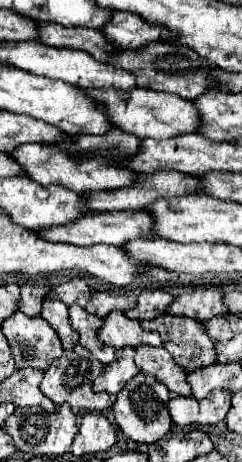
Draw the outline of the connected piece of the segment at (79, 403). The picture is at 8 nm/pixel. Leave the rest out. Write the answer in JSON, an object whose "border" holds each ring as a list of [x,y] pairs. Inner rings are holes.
{"border":[[[83,345],[73,347],[71,351],[65,351],[63,357],[55,359],[49,369],[45,371],[45,377],[41,381],[41,391],[45,397],[49,397],[55,405],[71,405],[73,411],[103,411],[109,409],[111,397],[107,393],[95,393],[93,391],[93,381],[101,375],[101,371],[105,369],[103,363],[99,363],[99,359],[95,359],[91,355],[91,351],[85,351]]]}

